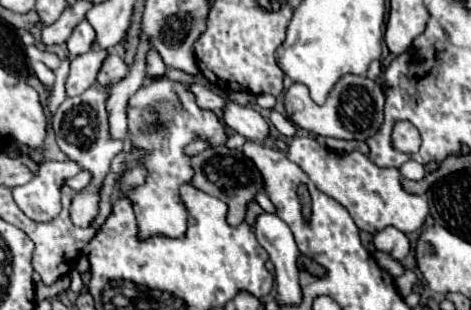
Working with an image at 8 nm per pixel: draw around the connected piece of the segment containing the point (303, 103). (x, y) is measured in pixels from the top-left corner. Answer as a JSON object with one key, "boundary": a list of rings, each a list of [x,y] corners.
{"boundary":[[[345,74],[335,84],[323,106],[311,100],[309,88],[305,84],[297,82],[285,92],[285,110],[289,120],[293,120],[299,128],[305,128],[313,134],[343,140],[369,140],[373,134],[377,134],[377,130],[383,124],[383,108],[385,108],[383,88],[375,80],[357,74]]]}

